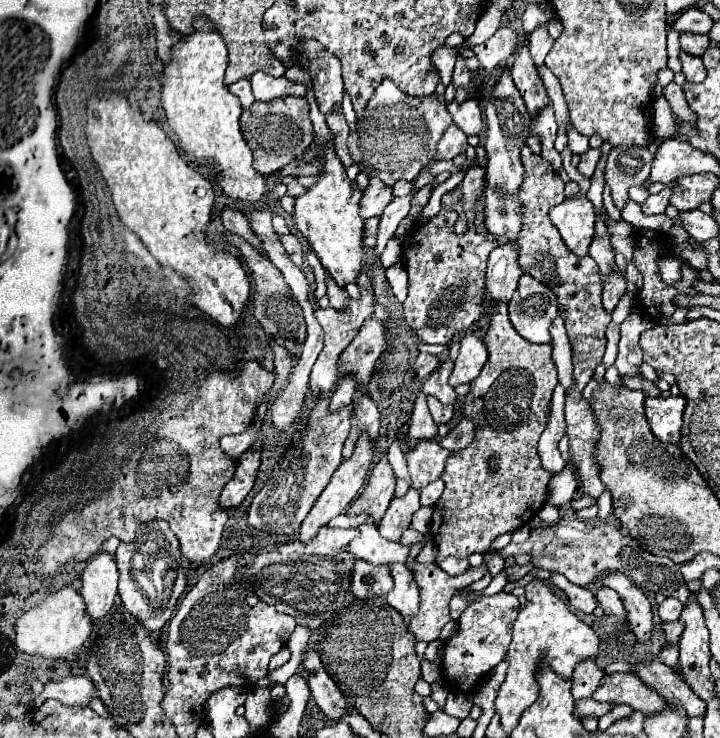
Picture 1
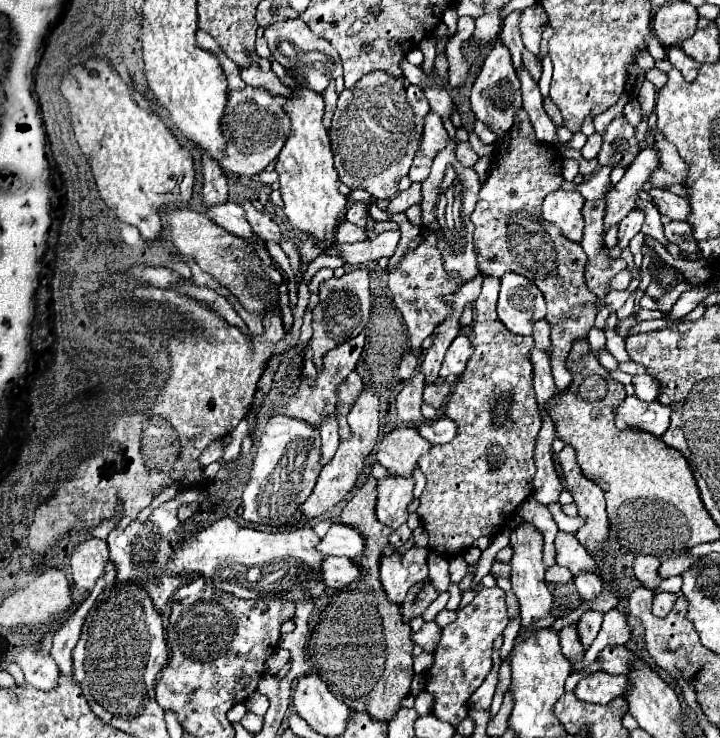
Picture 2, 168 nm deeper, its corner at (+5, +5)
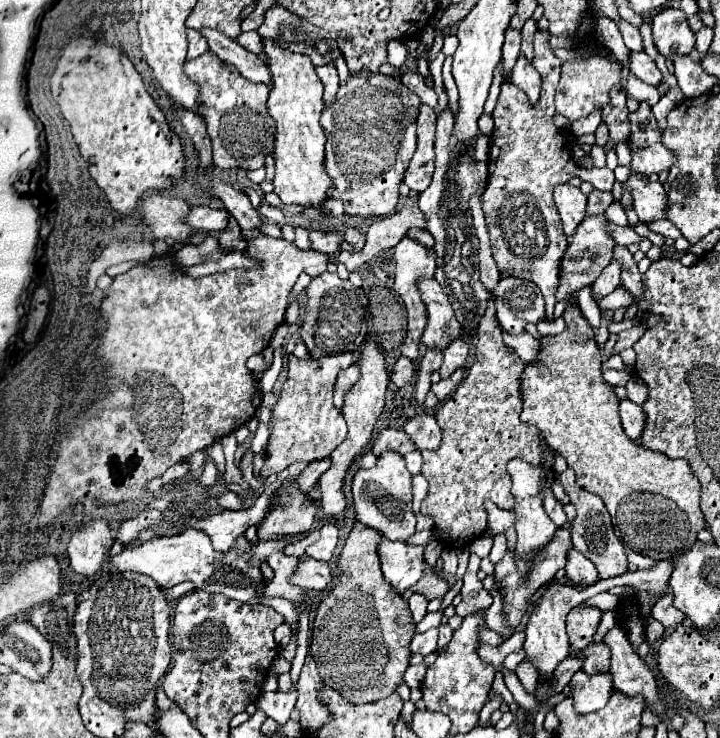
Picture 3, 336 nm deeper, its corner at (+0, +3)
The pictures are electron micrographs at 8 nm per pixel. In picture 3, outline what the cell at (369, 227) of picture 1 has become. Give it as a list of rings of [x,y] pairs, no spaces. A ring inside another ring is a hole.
[[[311,230],[309,238],[313,242],[313,250],[325,252],[325,254],[335,254],[341,250],[341,244],[345,242],[341,232],[319,232],[319,230]]]

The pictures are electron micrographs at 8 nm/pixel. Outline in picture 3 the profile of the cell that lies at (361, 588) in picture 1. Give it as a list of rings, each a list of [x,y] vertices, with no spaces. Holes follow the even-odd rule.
[[[309,556],[299,558],[297,572],[293,574],[293,582],[307,590],[327,590],[335,584],[337,576],[333,574],[333,568],[329,562],[313,560]]]

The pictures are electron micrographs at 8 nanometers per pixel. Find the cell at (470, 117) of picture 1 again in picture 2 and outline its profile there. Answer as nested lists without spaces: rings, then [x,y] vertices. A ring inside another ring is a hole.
[[[426,86],[422,88],[424,90],[424,96],[430,104],[430,110],[440,114],[440,116],[450,116],[452,110],[456,110],[456,104],[452,102],[450,94],[444,90],[444,88],[438,88],[438,86]]]

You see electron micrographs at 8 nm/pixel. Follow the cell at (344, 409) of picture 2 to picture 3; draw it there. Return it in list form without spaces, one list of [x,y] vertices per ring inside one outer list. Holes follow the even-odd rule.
[[[357,364],[349,366],[345,372],[339,374],[339,378],[337,378],[337,382],[335,382],[335,408],[337,408],[337,410],[343,410],[345,394],[353,388],[353,384],[357,382],[359,376],[361,376],[361,372],[359,372],[359,366],[357,366]]]

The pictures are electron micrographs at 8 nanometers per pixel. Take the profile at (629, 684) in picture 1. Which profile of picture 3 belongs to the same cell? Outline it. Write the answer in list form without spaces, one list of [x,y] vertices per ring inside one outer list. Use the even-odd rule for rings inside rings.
[[[579,670],[575,672],[569,684],[571,684],[573,702],[575,702],[573,706],[579,714],[601,710],[609,702],[611,694],[615,692],[611,674],[587,674]]]

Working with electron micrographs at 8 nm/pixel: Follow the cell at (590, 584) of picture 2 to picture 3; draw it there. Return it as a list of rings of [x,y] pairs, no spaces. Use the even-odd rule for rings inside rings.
[[[575,548],[569,552],[569,564],[565,566],[565,572],[567,578],[573,582],[573,586],[577,588],[587,588],[599,580],[595,564]]]

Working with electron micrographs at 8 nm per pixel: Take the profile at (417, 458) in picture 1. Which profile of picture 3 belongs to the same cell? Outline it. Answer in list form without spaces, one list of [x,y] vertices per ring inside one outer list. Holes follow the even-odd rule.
[[[383,428],[379,432],[379,436],[373,442],[373,454],[381,456],[383,452],[397,452],[401,456],[405,456],[407,452],[415,450],[415,442],[411,440],[409,434],[405,434],[403,430],[391,430],[391,428]]]

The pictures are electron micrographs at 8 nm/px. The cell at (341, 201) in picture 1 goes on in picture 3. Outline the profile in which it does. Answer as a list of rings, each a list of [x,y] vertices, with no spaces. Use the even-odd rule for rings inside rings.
[[[263,40],[263,44],[265,44],[265,54],[269,56],[269,70],[273,76],[267,106],[269,106],[269,114],[273,116],[275,124],[277,124],[277,140],[275,140],[275,152],[273,152],[273,158],[277,164],[277,172],[275,172],[275,180],[273,180],[275,194],[281,198],[283,204],[299,204],[303,208],[313,208],[321,216],[325,216],[327,212],[323,210],[323,206],[325,206],[327,192],[329,192],[333,180],[325,174],[325,132],[323,132],[323,126],[319,124],[321,112],[325,108],[323,84],[321,84],[319,76],[315,74],[315,66],[311,64],[309,56],[283,50],[273,40]]]

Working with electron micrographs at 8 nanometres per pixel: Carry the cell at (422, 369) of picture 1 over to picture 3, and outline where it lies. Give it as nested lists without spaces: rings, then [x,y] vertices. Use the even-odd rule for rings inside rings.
[[[401,356],[401,358],[397,360],[397,364],[395,364],[393,372],[391,372],[391,382],[393,382],[397,388],[401,388],[401,386],[405,386],[405,384],[413,378],[413,374],[415,374],[413,360],[409,360],[409,358]]]

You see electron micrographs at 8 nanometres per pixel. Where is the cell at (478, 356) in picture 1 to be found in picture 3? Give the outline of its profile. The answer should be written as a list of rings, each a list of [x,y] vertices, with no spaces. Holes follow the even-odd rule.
[[[457,338],[449,344],[449,348],[445,350],[445,360],[439,368],[439,374],[441,378],[449,378],[457,368],[463,368],[465,360],[467,360],[467,354],[469,354],[469,346],[465,344],[465,340]]]

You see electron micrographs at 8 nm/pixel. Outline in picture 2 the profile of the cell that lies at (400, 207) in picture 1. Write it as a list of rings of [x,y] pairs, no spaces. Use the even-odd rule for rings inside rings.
[[[358,268],[354,272],[346,272],[342,278],[330,278],[320,284],[320,292],[318,292],[320,302],[312,310],[314,332],[310,338],[310,350],[314,352],[316,368],[322,366],[322,356],[328,350],[338,346],[340,342],[346,342],[348,338],[354,338],[366,328],[368,318],[370,318],[370,308],[372,308],[368,282],[370,282],[370,272],[364,268]]]

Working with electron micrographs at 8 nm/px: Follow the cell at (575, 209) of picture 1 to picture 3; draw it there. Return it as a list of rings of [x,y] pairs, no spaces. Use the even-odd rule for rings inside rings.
[[[559,184],[555,188],[555,206],[559,210],[563,230],[567,236],[573,236],[573,232],[585,218],[585,204],[587,196],[579,188],[571,184]]]

